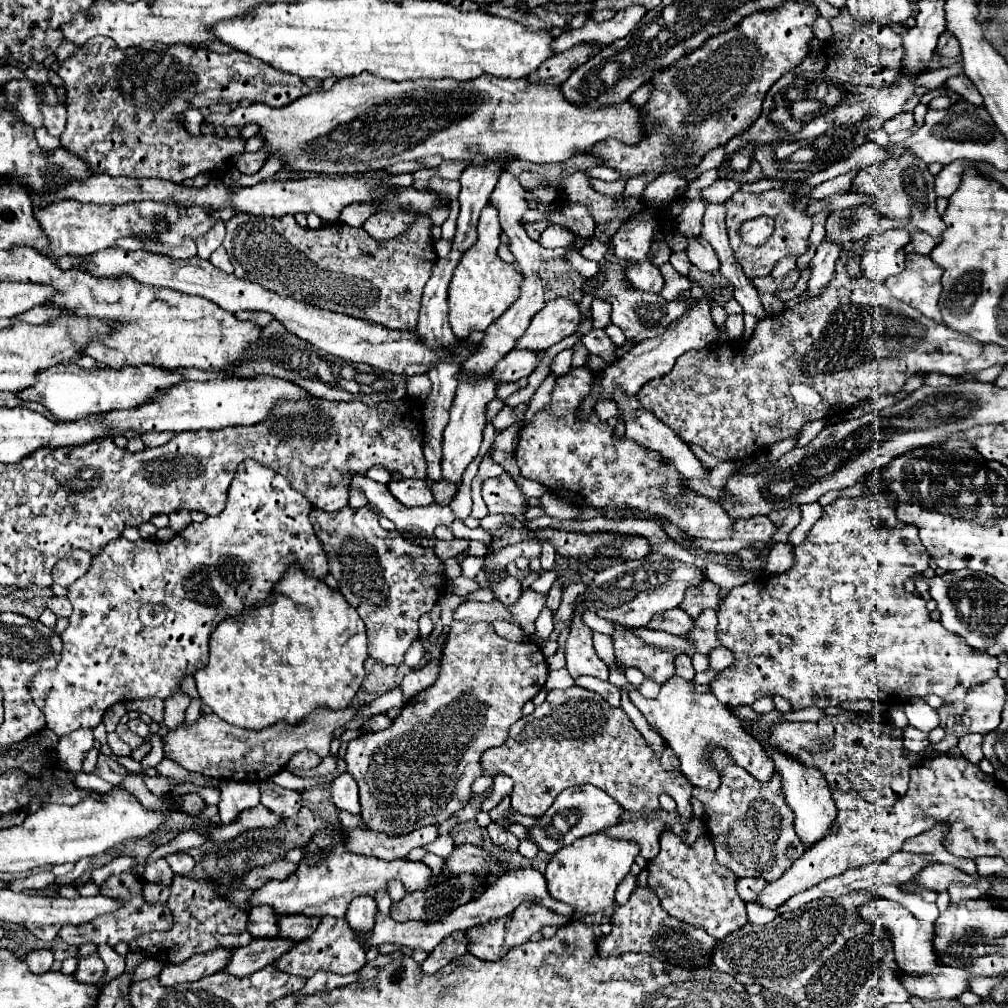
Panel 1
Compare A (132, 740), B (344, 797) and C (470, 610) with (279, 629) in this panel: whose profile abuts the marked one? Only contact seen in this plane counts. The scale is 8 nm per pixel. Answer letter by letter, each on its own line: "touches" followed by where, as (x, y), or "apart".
A: apart
B: apart
C: apart

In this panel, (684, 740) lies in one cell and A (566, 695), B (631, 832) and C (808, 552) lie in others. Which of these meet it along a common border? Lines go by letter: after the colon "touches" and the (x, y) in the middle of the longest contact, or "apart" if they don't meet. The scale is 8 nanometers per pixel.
A: touches (687, 779)
B: apart
C: touches (719, 700)

